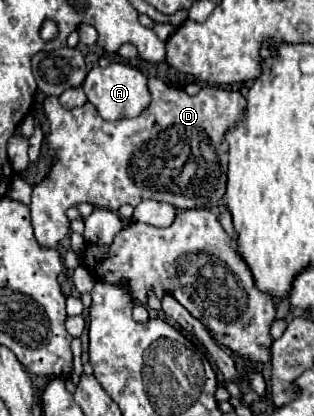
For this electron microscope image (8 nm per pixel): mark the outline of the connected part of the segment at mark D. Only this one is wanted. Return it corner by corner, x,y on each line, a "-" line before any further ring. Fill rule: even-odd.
150,78
148,80
148,90
150,90
150,104
148,108
138,116
138,118
122,118
122,120
116,120
116,122
108,122
104,118
98,116
96,108
86,102
84,106
80,108
62,108
58,98
56,96
46,96
44,98
44,112
46,112
46,118
50,122
50,134
48,134
48,146
56,150
58,154
58,162
54,164
54,168
50,170
50,174
32,190
32,204
30,204
30,212
32,212
32,226
34,226
34,236
38,240
40,246
58,246
58,242
70,232
70,220
66,218
66,210
78,202
88,202
96,208
110,208
110,210
118,210
122,204
132,204
132,206
138,206
140,200
144,200
146,196
150,198
156,198
156,200
162,200
162,202
170,202
172,206
180,208
180,210
188,210
188,208
214,208
222,196
226,194
226,170
228,170
228,142
226,142
226,132
234,130
236,124
240,122
242,118
242,112
246,108
246,98
240,94
240,92
228,92
228,90
222,90
222,88
212,88
212,86
204,86
196,96
188,96
184,90
178,90
178,88
172,88
168,84
164,84
162,80
158,78

